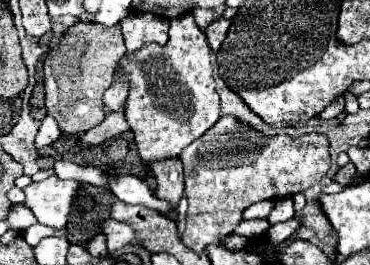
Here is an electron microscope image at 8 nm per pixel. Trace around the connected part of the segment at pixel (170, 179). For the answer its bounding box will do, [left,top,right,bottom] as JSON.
[150,158,184,206]

